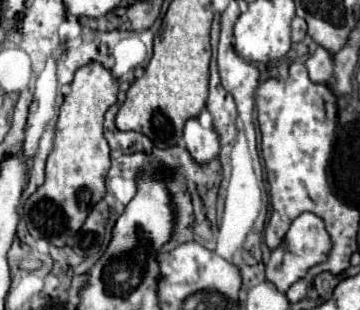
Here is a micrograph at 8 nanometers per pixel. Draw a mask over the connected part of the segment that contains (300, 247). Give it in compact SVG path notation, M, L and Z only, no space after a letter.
M301 213L289 227L285 239L281 241L281 245L277 249L271 251L271 259L269 263L265 265L265 277L267 281L271 281L281 293L287 293L287 289L305 277L307 269L317 265L317 263L323 263L327 261L329 257L329 251L331 251L331 235L329 231L325 229L325 223L319 215L315 213Z

